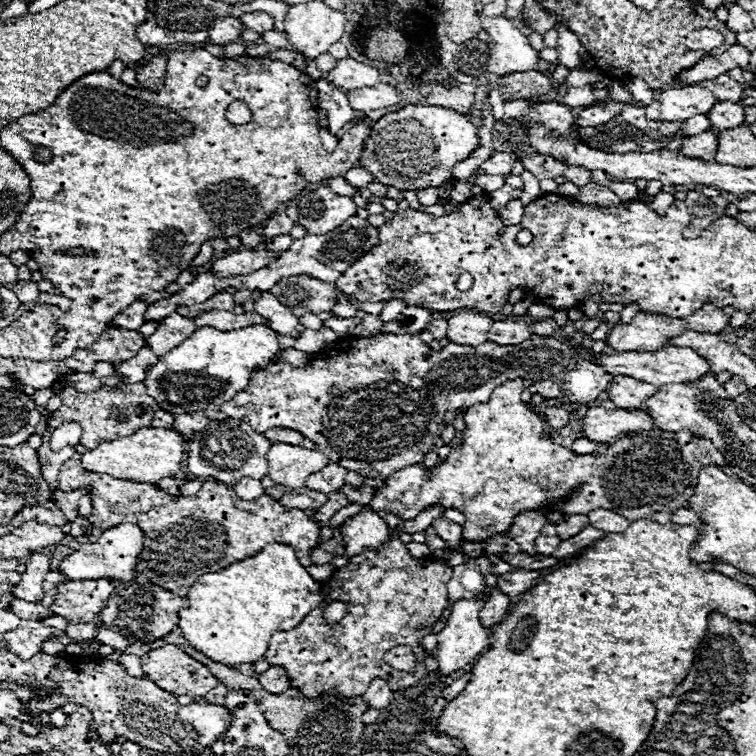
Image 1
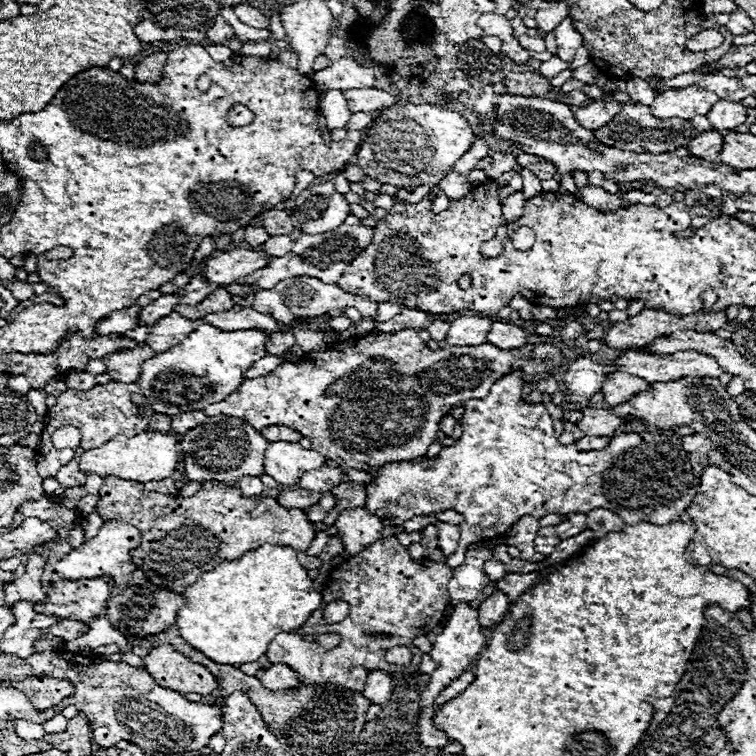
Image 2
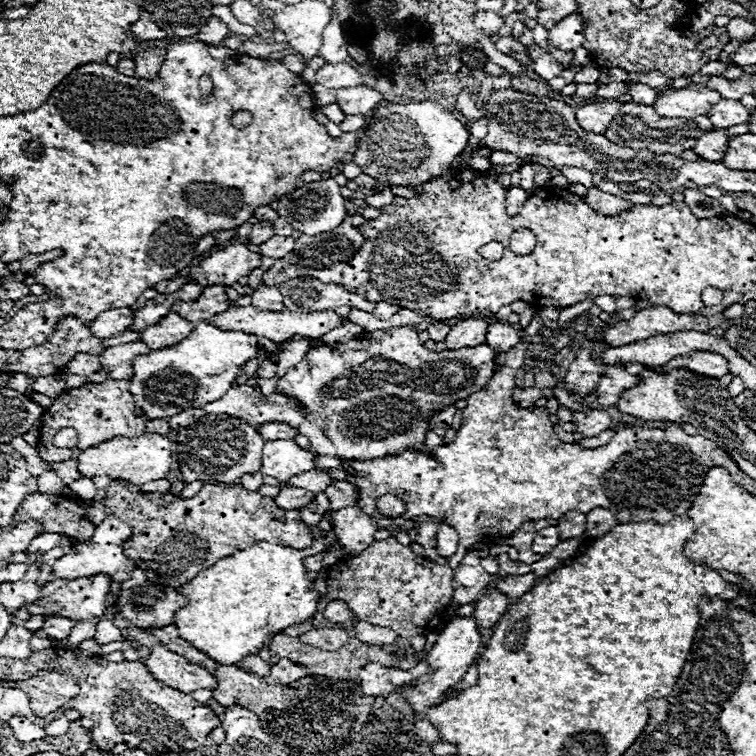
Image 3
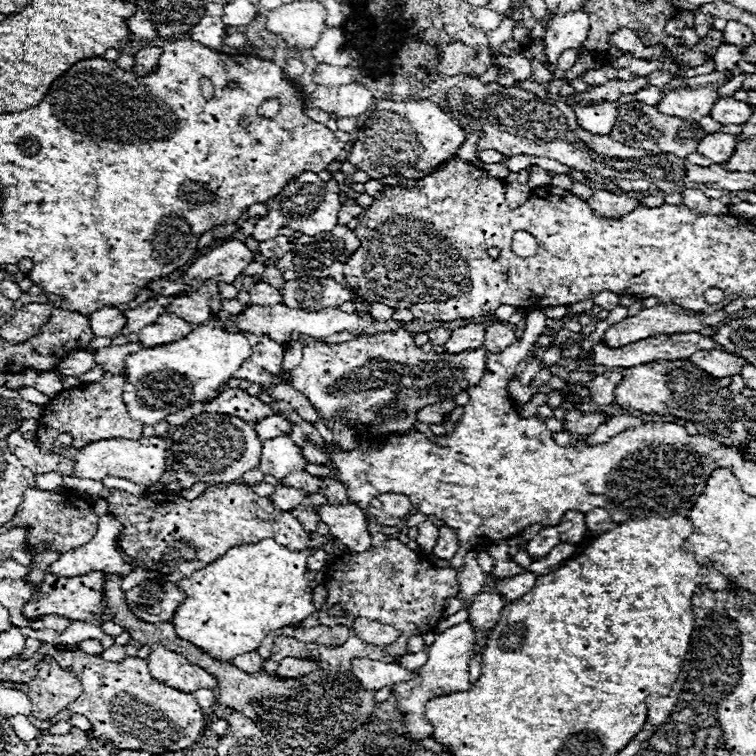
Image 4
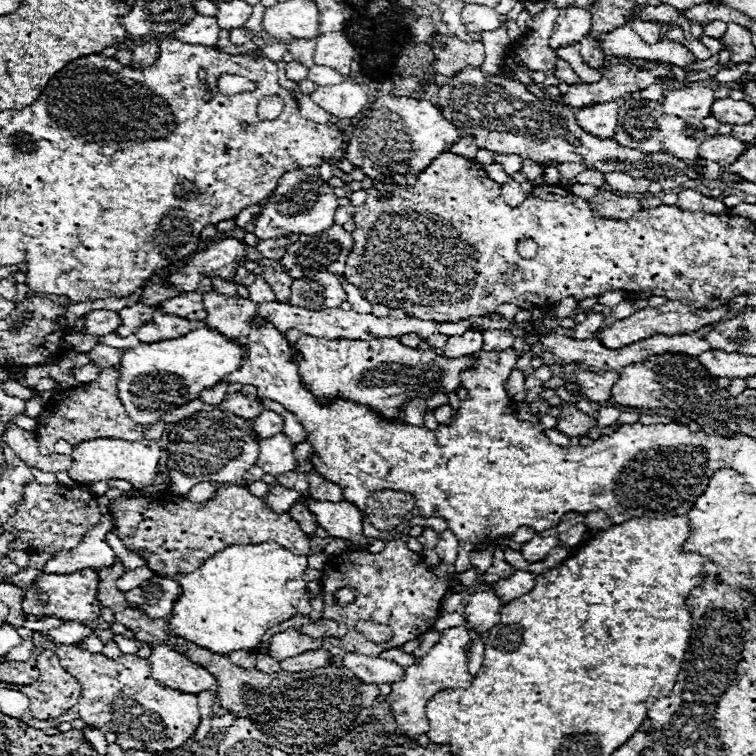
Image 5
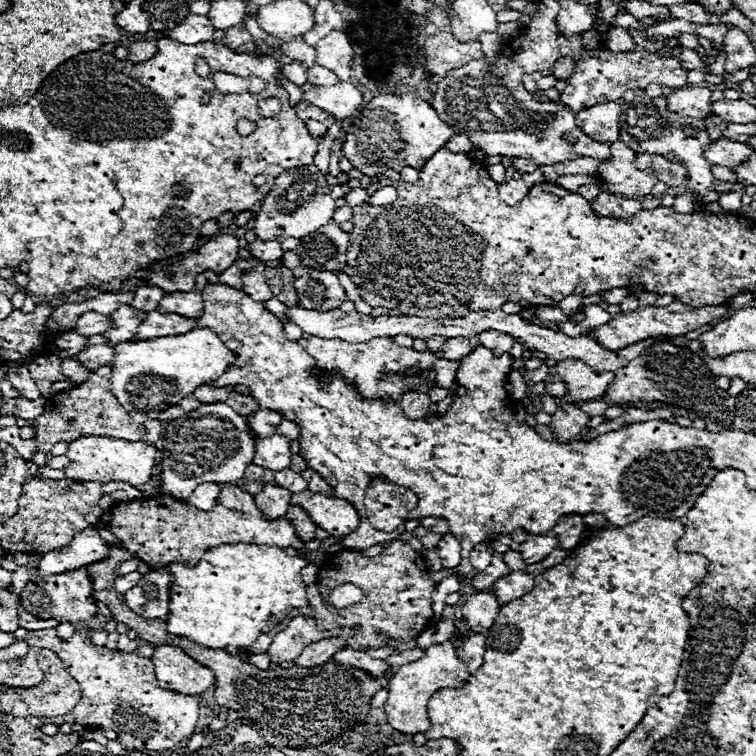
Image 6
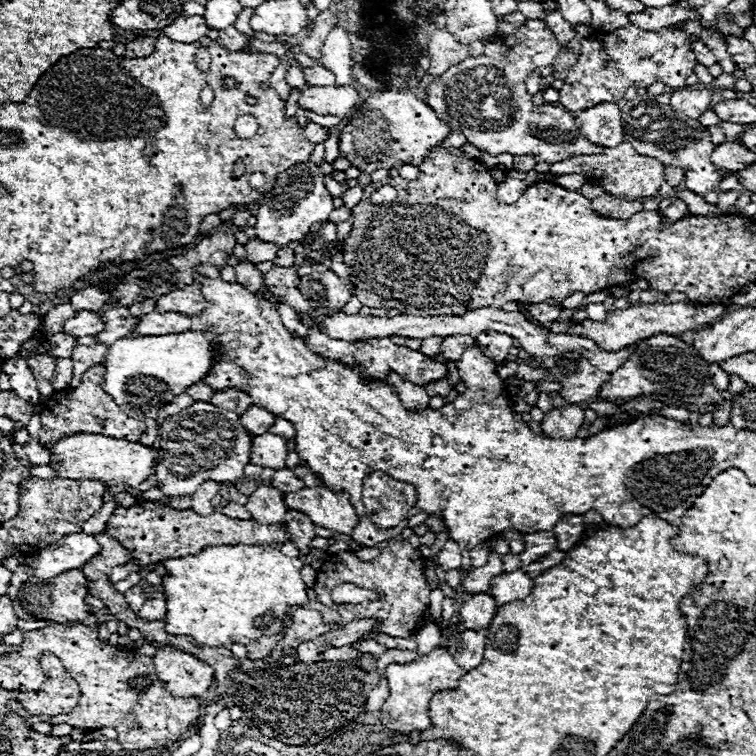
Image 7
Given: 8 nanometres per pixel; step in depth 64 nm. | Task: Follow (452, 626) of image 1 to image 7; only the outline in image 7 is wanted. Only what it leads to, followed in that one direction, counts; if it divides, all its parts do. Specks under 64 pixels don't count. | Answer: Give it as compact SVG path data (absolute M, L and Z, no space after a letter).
M434 648L430 654L424 654L414 662L386 666L384 674L386 674L386 680L390 686L390 696L380 708L382 710L382 724L390 730L408 734L414 730L422 732L422 730L430 728L428 704L430 704L432 694L436 694L438 690L458 688L458 682L466 674L466 670L454 662L452 654L446 648Z

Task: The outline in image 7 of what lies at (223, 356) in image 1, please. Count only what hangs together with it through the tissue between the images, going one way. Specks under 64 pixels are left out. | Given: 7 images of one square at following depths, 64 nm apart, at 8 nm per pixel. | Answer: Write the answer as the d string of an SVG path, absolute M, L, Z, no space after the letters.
M182 332L164 336L128 336L108 346L104 388L134 420L156 418L164 404L204 380L212 370L218 338L214 332Z

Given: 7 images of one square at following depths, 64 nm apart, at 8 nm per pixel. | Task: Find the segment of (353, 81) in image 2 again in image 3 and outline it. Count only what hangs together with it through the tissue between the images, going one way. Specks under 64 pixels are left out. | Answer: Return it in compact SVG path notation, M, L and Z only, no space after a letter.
M338 62L338 64L326 64L320 70L316 70L314 84L322 84L324 88L350 88L364 84L364 78L348 62Z

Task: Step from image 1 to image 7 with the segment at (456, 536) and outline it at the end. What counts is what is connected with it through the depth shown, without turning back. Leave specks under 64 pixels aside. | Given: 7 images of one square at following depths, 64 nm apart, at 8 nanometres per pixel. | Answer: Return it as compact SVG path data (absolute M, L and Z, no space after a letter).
M448 538L446 544L442 546L442 550L438 554L438 564L444 570L458 570L460 568L460 564L462 564L462 550L452 538Z

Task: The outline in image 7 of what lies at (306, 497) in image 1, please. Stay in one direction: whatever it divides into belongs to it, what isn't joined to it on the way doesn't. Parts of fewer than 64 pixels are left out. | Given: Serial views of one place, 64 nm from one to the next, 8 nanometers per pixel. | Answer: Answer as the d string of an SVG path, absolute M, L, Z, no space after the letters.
M262 484L262 486L258 486L258 490L254 494L248 496L246 508L258 522L276 524L276 522L282 522L286 510L288 510L284 504L284 496L286 494L278 492L276 488Z

